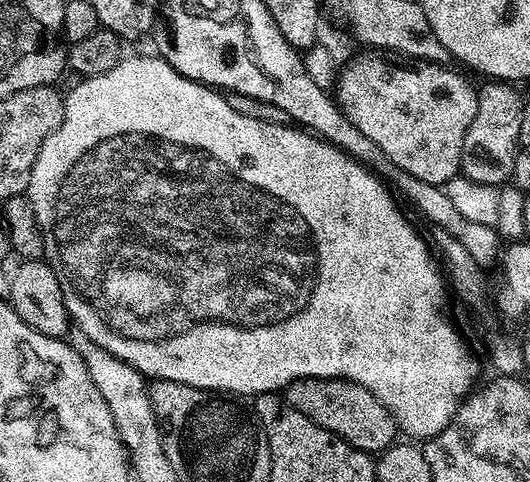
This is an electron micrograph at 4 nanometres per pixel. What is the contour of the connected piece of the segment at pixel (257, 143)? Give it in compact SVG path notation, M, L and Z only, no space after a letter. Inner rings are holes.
M126 55L115 66L115 70L107 70L107 74L90 76L82 79L81 84L74 86L65 96L65 113L59 130L55 130L43 142L39 150L39 158L35 158L35 166L31 170L31 182L29 183L28 198L35 210L35 218L39 230L43 234L45 243L44 259L55 270L55 278L59 278L63 290L63 302L69 311L69 319L80 331L95 342L95 346L103 346L103 350L110 352L115 358L132 364L135 370L139 370L144 377L152 376L153 380L170 380L171 382L183 381L187 386L196 388L208 388L210 390L233 390L229 388L257 388L256 390L281 390L289 383L299 378L318 376L319 378L331 378L339 374L342 380L355 380L365 388L372 388L373 392L380 396L382 402L389 405L389 411L394 413L397 423L403 429L404 435L409 438L421 436L428 438L439 434L451 422L453 413L456 412L462 400L469 395L471 385L469 380L477 376L477 362L467 349L461 348L460 336L453 332L453 326L445 319L441 308L437 305L437 281L442 280L443 272L438 261L429 257L430 245L411 225L405 221L405 216L397 212L398 201L389 201L391 192L388 187L382 185L372 172L366 170L358 160L353 160L341 148L336 148L327 140L322 140L316 134L310 134L297 126L286 126L275 122L259 121L256 118L247 118L239 114L228 105L226 97L218 89L210 88L208 84L200 84L189 80L183 74L179 74L167 61L162 60L160 55L153 56L129 56Z

